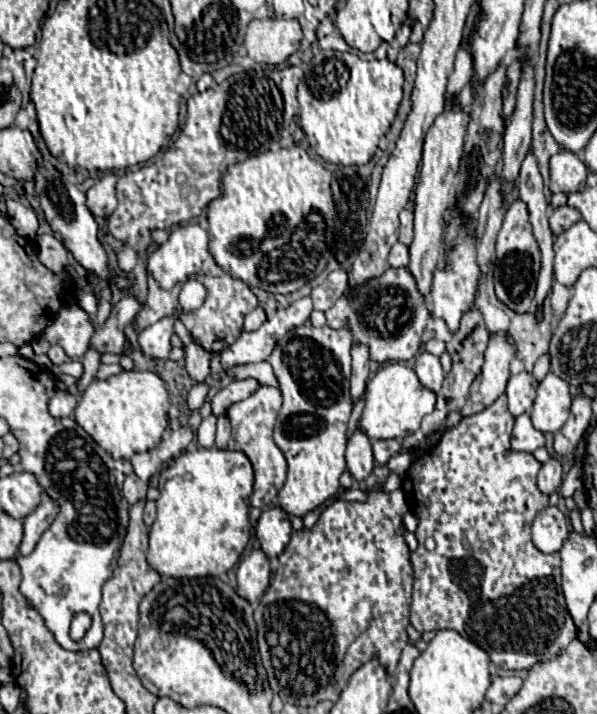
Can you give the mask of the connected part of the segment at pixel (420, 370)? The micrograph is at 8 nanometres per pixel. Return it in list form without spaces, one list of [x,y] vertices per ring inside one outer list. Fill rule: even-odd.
[[[422,351],[418,357],[416,357],[416,367],[414,367],[420,383],[424,387],[428,387],[430,391],[438,393],[440,387],[442,387],[442,381],[444,381],[444,371],[442,371],[442,365],[440,365],[440,359],[436,355],[430,355],[426,351]]]

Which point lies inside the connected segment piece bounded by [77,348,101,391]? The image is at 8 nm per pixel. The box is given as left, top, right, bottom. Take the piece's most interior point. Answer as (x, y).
(91, 360)

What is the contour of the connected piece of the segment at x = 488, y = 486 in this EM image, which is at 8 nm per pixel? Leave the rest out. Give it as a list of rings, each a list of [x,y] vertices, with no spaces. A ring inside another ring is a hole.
[[[502,395],[500,399],[496,399],[490,407],[486,407],[484,411],[470,415],[470,417],[462,417],[462,421],[452,427],[448,433],[442,435],[442,439],[422,457],[418,457],[412,467],[408,469],[406,477],[402,479],[402,491],[406,495],[408,501],[408,509],[412,515],[418,517],[418,529],[416,529],[416,539],[418,539],[418,549],[410,555],[410,563],[414,569],[414,591],[412,591],[412,607],[410,607],[410,623],[420,631],[432,631],[432,619],[436,623],[436,629],[452,629],[458,631],[462,637],[474,641],[476,645],[480,645],[490,661],[506,671],[514,671],[514,669],[530,669],[532,665],[546,661],[546,659],[554,659],[556,655],[564,653],[564,647],[568,647],[568,643],[572,639],[576,639],[576,625],[572,621],[572,617],[568,615],[566,603],[564,603],[564,593],[560,587],[560,555],[552,553],[546,555],[542,551],[538,551],[530,539],[530,525],[532,519],[536,517],[536,513],[544,507],[548,507],[548,497],[536,487],[536,475],[540,471],[540,463],[536,461],[536,457],[532,453],[518,453],[512,451],[510,447],[510,433],[512,433],[512,425],[514,425],[514,417],[508,411],[506,405],[506,395]]]

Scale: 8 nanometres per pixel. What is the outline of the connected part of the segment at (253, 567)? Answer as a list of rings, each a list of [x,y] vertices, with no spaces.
[[[256,549],[248,557],[244,557],[236,569],[236,593],[250,603],[258,601],[270,583],[270,561],[268,557]]]

